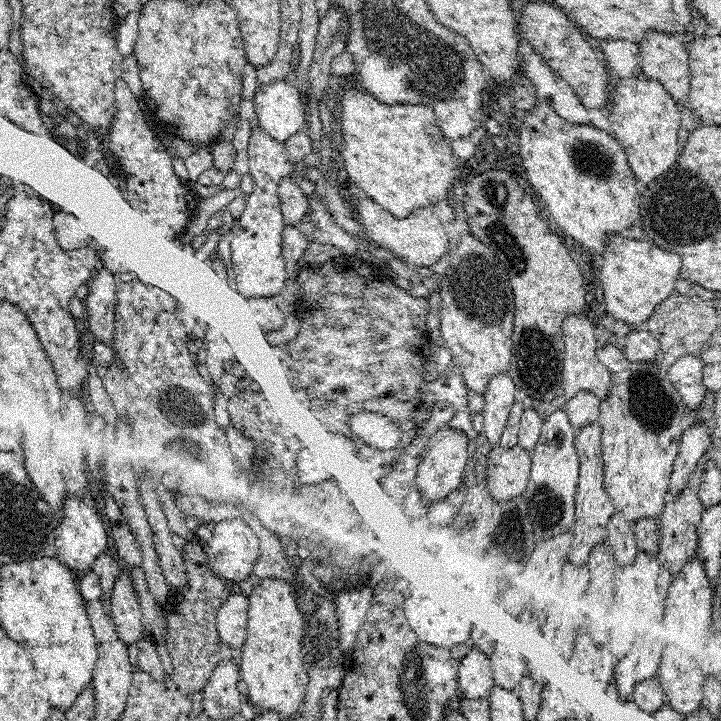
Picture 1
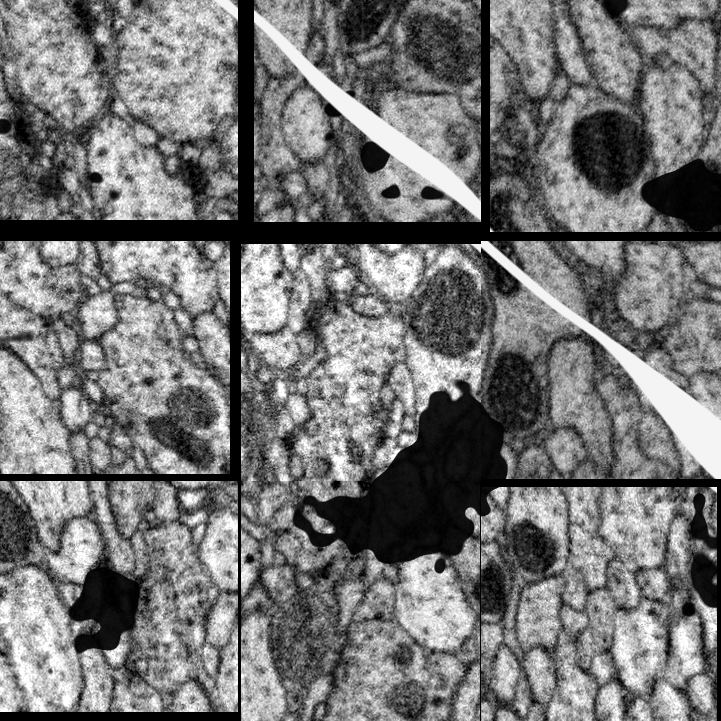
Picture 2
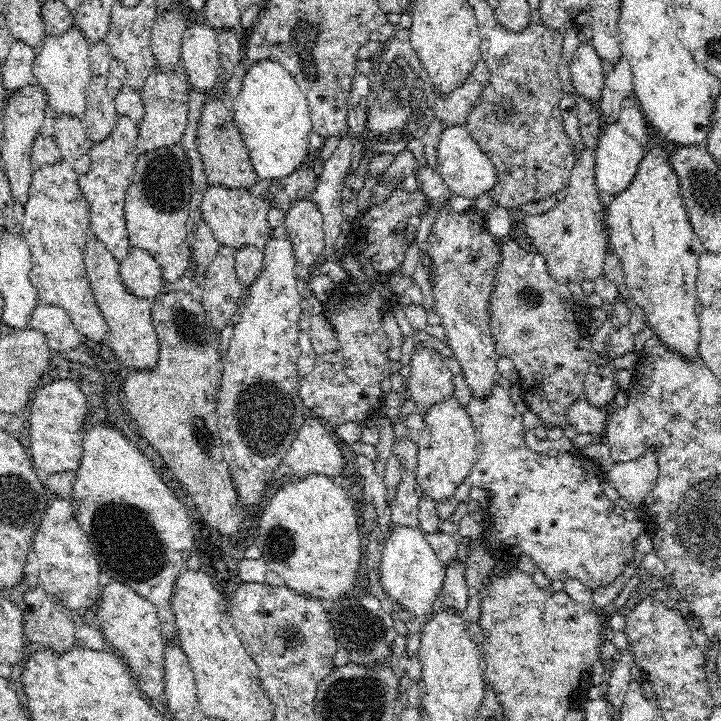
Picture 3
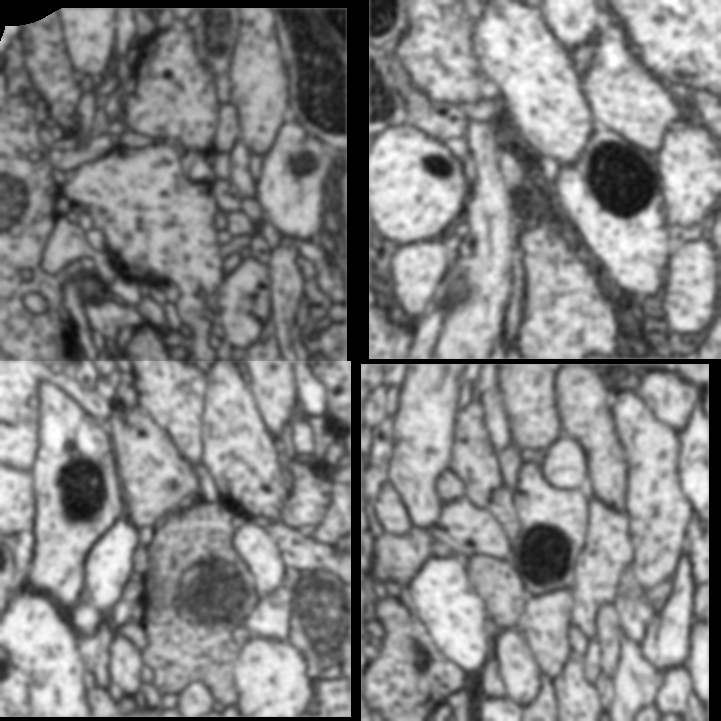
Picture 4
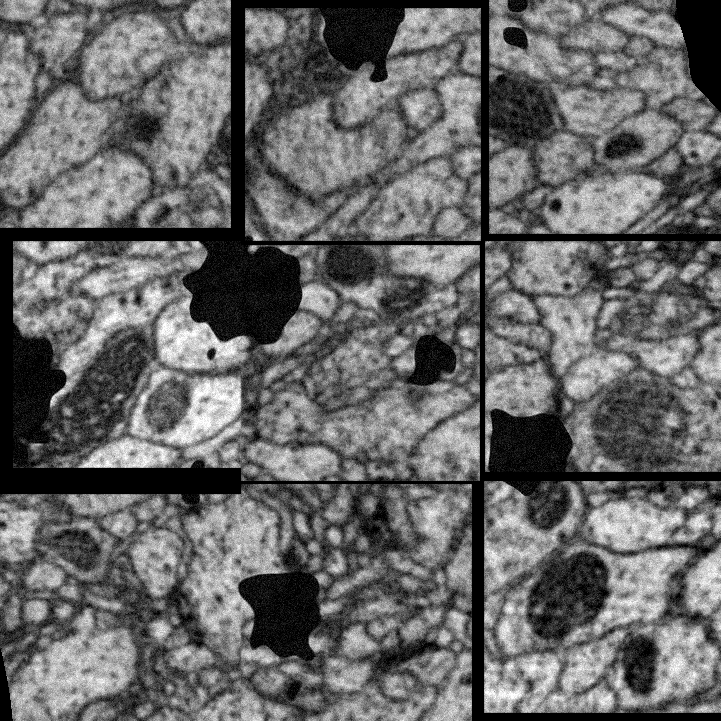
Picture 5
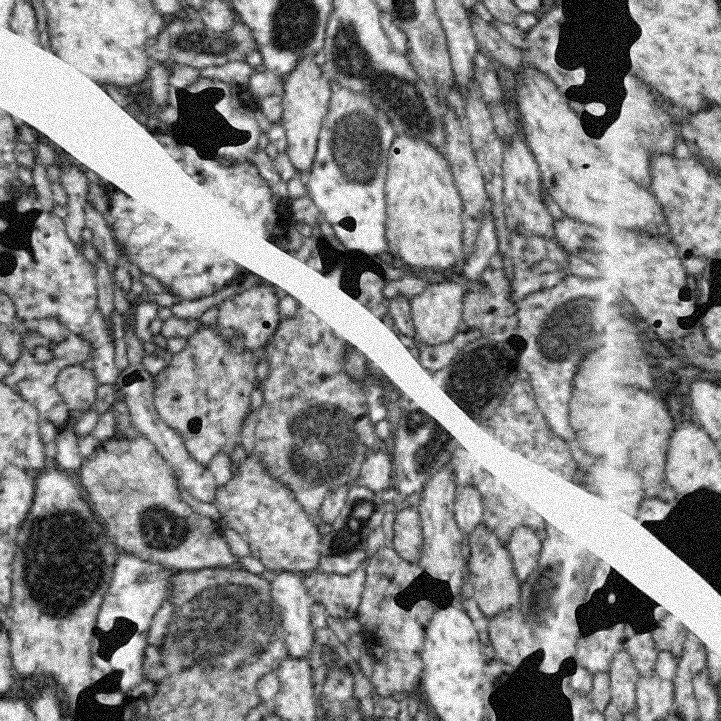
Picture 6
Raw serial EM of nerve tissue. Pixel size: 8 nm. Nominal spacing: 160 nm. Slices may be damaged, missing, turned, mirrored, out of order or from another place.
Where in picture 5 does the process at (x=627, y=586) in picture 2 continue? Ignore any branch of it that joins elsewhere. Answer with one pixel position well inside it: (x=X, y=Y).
(x=552, y=17)

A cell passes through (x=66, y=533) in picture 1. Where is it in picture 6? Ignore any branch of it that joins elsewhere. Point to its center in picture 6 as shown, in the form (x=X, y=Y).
(x=138, y=592)

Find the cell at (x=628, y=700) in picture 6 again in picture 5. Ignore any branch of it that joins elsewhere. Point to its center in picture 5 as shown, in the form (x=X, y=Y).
(x=597, y=35)

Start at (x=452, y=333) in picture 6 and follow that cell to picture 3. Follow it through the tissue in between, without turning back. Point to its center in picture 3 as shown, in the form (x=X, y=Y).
(x=314, y=451)

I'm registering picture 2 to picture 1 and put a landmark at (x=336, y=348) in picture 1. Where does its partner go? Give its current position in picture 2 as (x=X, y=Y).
(x=328, y=368)

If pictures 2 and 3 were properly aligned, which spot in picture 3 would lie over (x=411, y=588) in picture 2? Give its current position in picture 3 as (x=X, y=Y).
(x=301, y=142)

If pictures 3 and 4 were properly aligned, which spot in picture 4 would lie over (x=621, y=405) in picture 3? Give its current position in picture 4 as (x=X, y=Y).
(x=84, y=310)

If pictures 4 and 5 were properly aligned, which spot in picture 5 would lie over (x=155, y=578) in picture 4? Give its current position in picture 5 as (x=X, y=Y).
(x=637, y=488)

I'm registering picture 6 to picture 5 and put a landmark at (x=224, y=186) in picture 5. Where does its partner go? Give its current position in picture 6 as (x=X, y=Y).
(x=556, y=279)

